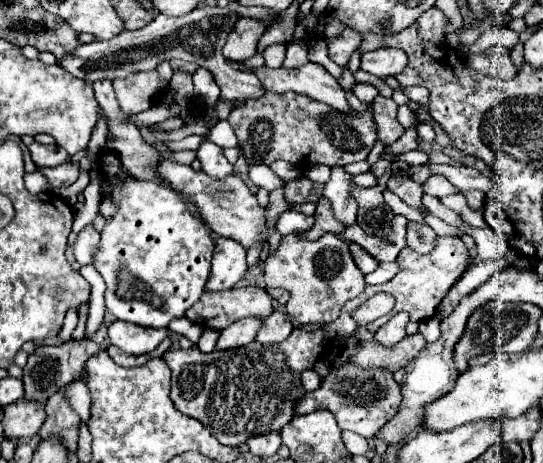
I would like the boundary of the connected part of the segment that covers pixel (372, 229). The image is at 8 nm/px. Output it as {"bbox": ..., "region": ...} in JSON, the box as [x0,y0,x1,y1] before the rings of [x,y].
{"bbox":[350,186,394,236],"region":[[[382,186],[374,188],[350,188],[352,198],[358,202],[358,226],[364,228],[366,234],[374,236],[388,236],[392,232],[390,220],[394,218],[394,212],[382,198]]]}

